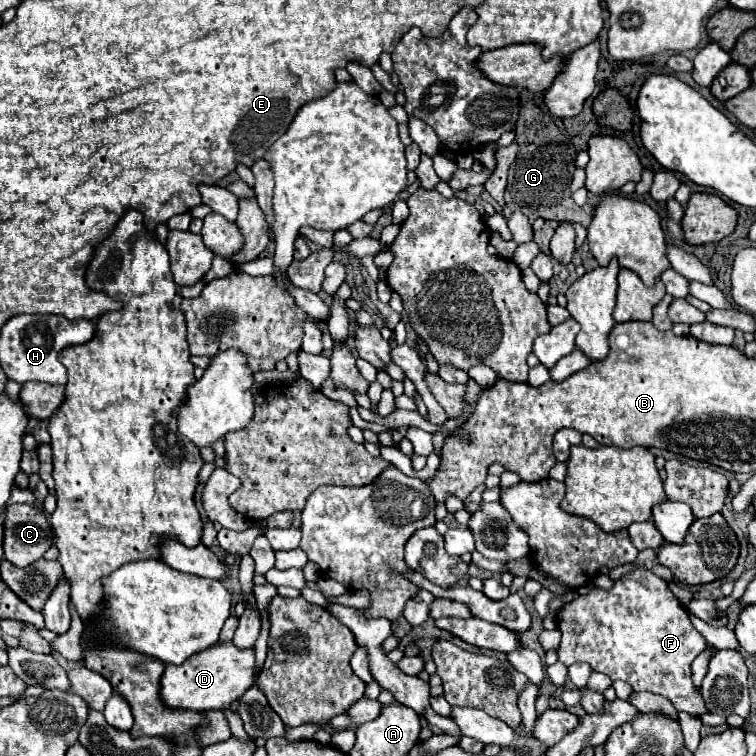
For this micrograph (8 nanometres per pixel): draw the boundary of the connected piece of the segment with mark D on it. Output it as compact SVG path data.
M222 642L214 644L212 648L206 648L204 652L198 652L196 656L190 656L180 666L166 664L160 696L164 704L170 708L196 710L196 712L224 710L230 708L234 700L238 700L248 688L256 684L256 676L258 676L258 664L254 648L240 650L232 642Z

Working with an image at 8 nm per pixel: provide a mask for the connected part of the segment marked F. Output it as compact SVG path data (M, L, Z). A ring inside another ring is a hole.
M632 570L614 582L610 590L592 588L586 596L576 596L562 606L562 616L556 616L558 630L562 632L562 644L558 648L558 660L566 666L574 662L586 662L592 670L610 676L612 680L624 680L634 692L652 692L668 698L678 712L692 716L706 714L702 696L694 690L690 678L690 664L708 646L704 636L692 626L686 610L670 592L666 582L650 570Z

